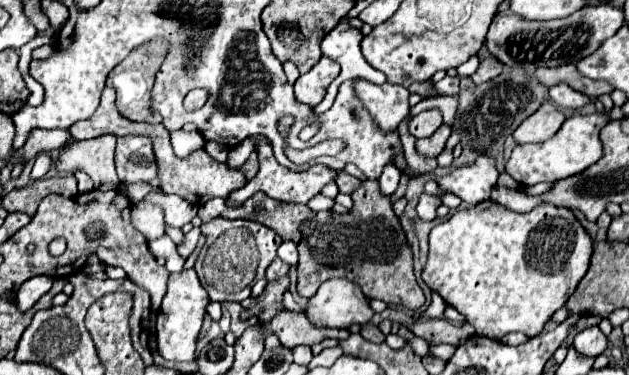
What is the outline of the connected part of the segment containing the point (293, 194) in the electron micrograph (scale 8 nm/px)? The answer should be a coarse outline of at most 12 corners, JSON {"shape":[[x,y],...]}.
{"shape":[[254,140],[260,170],[228,198],[242,204],[256,192],[302,202],[336,178],[326,166],[304,172],[280,166],[266,140]]}

